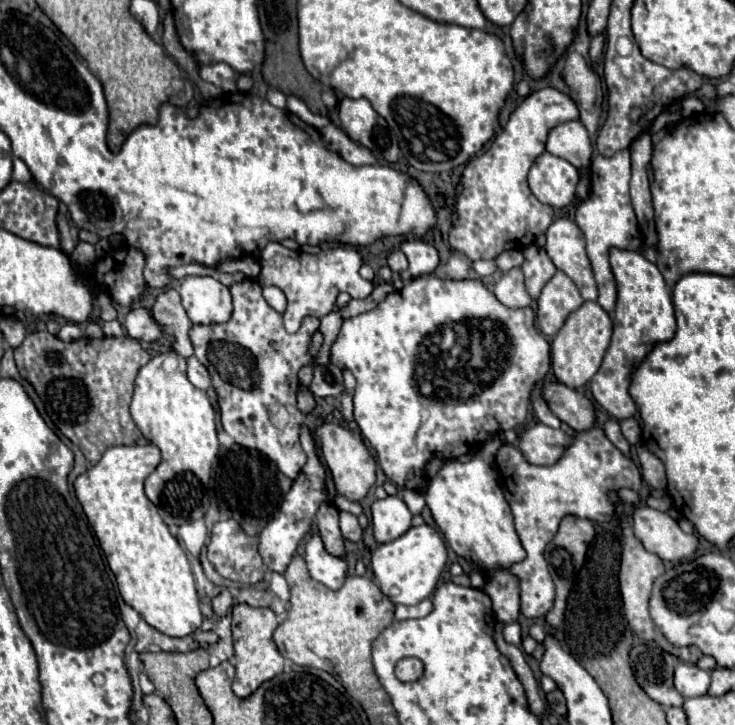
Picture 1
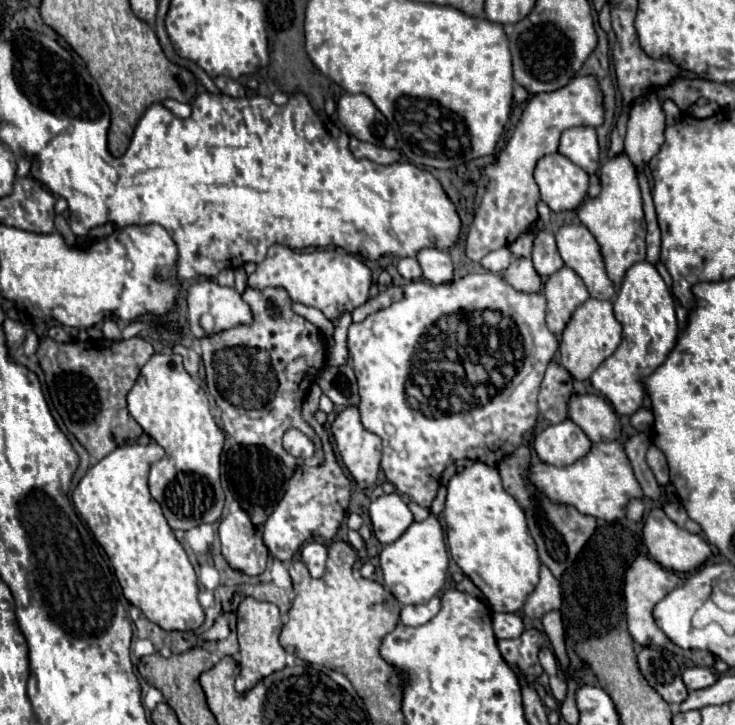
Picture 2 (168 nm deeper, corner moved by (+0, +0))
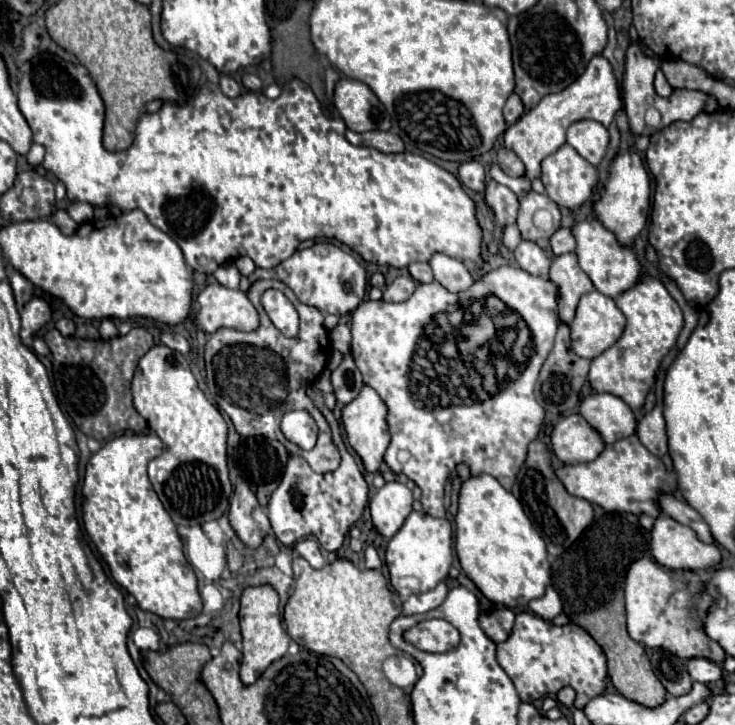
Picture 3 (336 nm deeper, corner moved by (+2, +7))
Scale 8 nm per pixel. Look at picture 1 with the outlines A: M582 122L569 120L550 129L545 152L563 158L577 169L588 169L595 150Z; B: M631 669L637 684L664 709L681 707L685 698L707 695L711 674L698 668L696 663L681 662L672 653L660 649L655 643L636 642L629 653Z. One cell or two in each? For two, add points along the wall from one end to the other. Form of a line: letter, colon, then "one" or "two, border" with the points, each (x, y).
A: one
B: two, border (679, 661), (673, 671), (672, 683), (673, 687), (684, 698)

